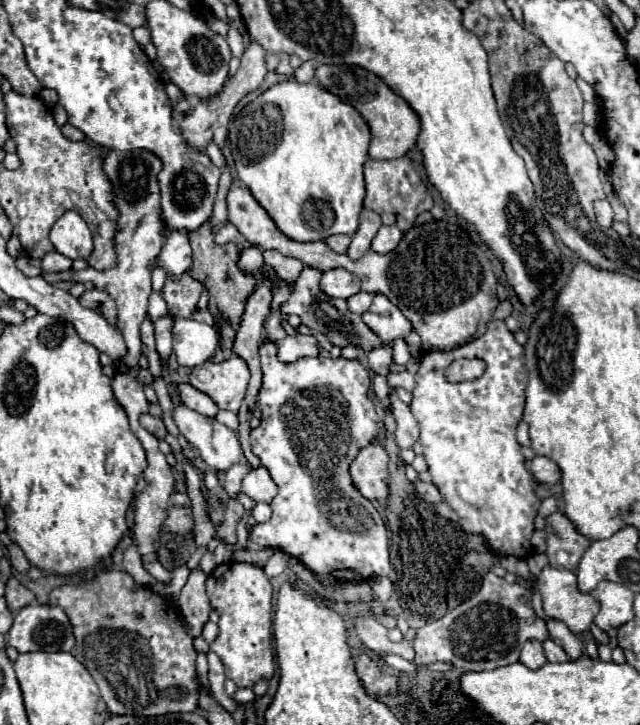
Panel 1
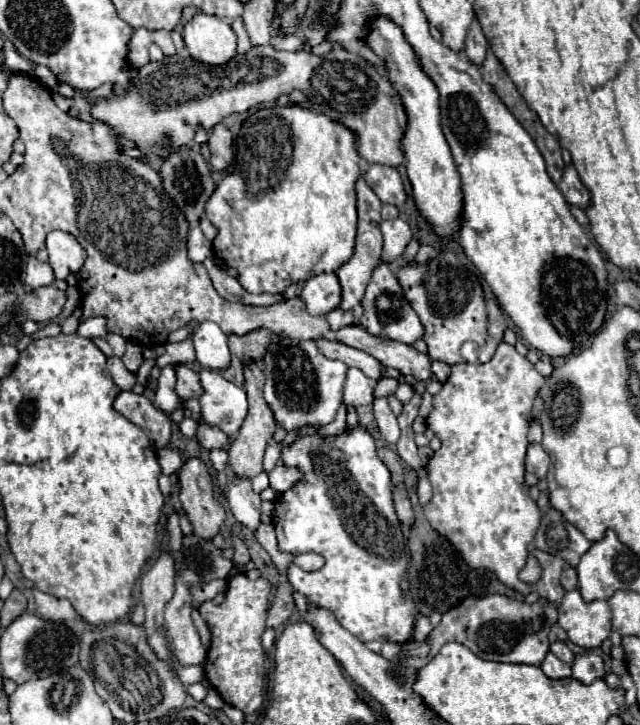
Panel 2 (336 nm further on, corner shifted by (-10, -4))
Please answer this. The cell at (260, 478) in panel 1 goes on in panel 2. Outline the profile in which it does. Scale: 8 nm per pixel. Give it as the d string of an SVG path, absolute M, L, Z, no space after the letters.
M276 465L270 473L268 473L268 479L270 479L270 487L282 495L284 491L288 491L302 475L298 473L298 469L292 469L292 467L286 467L286 465Z

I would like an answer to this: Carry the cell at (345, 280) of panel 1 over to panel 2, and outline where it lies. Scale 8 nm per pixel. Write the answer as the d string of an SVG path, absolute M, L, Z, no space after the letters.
M322 273L322 275L316 275L316 277L308 279L306 283L302 283L300 299L306 303L306 309L310 315L326 315L332 309L336 309L342 301L342 287L340 287L336 273Z

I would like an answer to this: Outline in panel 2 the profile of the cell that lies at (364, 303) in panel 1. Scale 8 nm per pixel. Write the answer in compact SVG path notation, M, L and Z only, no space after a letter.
M340 307L334 309L334 311L330 311L330 313L326 315L326 319L328 319L328 323L330 323L332 329L342 329L342 327L354 323L352 311L344 311L344 309L340 309Z

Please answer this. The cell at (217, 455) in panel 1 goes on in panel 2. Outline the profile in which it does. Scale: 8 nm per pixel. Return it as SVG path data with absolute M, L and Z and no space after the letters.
M234 475L234 479L228 483L226 499L236 521L256 531L256 527L260 525L260 495L252 491L250 479Z

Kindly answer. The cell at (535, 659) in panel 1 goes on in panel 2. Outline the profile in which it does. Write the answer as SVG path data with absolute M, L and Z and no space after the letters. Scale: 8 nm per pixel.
M552 653L546 655L544 663L540 665L540 669L550 677L550 679L564 679L564 677L570 677L572 675L572 669L568 663L560 661L558 657L554 657Z

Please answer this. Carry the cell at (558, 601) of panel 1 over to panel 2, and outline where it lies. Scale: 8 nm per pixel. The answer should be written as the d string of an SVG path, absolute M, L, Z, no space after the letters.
M572 589L572 591L566 591L564 597L562 597L562 603L558 607L558 625L566 631L568 639L572 643L576 643L578 647L582 649L594 649L594 647L600 647L604 639L610 637L610 605L608 601L592 601L592 603L586 603L580 595L578 589Z

